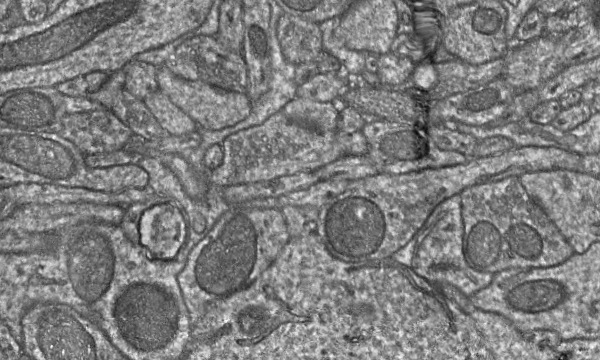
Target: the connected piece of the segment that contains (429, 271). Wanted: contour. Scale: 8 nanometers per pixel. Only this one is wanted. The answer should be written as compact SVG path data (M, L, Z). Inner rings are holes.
M457 194L437 205L410 241L397 250L391 258L433 285L449 283L470 297L489 286L494 274L479 272L469 266L464 256L463 239L462 199L461 195Z

